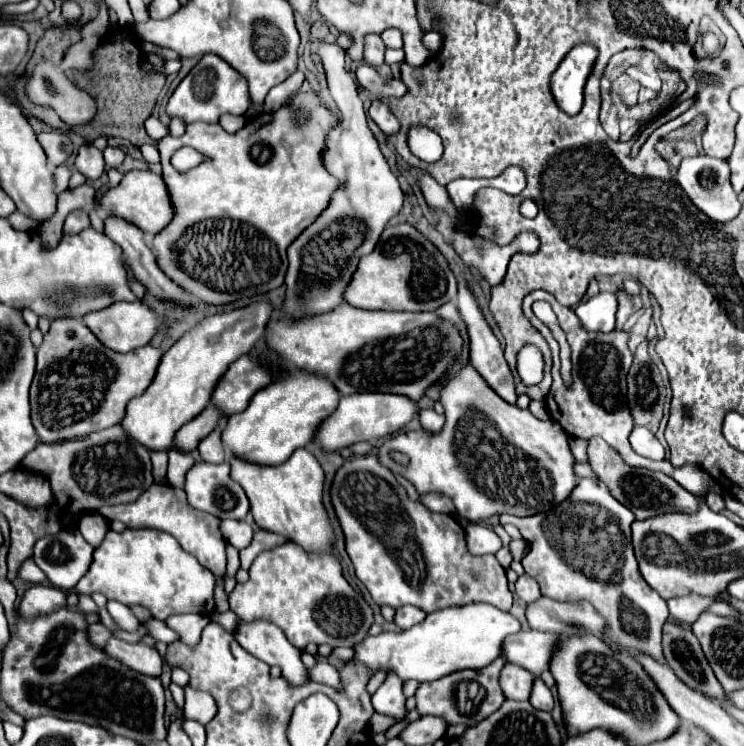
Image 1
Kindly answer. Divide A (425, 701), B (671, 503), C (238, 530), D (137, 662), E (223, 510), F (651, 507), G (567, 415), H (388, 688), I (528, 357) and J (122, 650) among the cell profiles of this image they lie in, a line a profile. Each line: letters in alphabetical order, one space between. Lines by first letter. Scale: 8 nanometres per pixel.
A
B F
C
D J
E
G
H
I

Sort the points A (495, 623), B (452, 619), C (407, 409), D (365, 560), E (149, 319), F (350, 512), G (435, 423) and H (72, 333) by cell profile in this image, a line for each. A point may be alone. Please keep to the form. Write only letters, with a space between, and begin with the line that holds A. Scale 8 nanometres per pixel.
A B
C
D F
E
G
H

